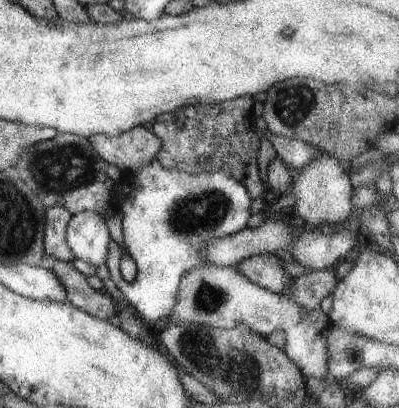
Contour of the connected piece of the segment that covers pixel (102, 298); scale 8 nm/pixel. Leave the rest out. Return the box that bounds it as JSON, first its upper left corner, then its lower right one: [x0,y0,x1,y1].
[40,254,117,321]

